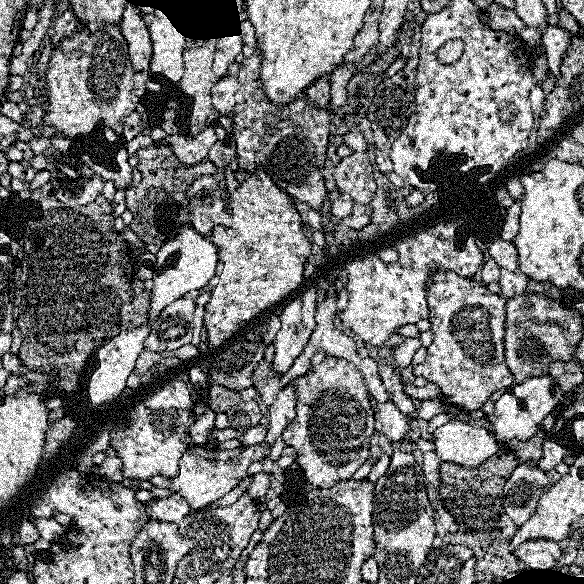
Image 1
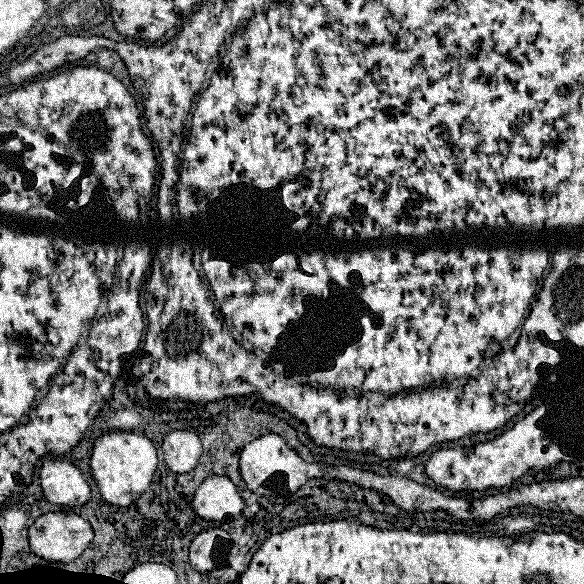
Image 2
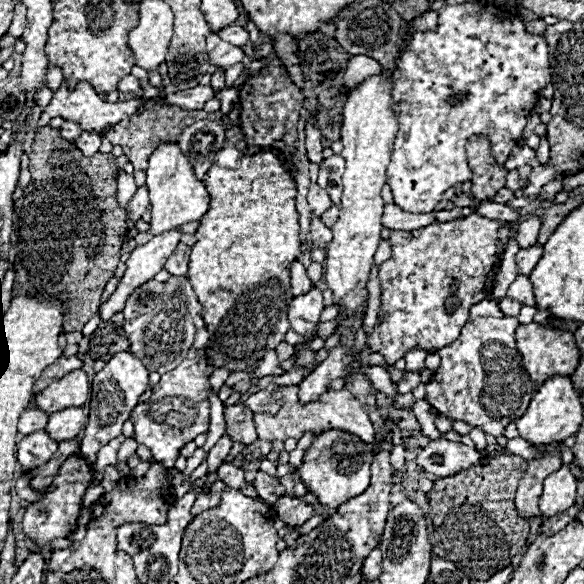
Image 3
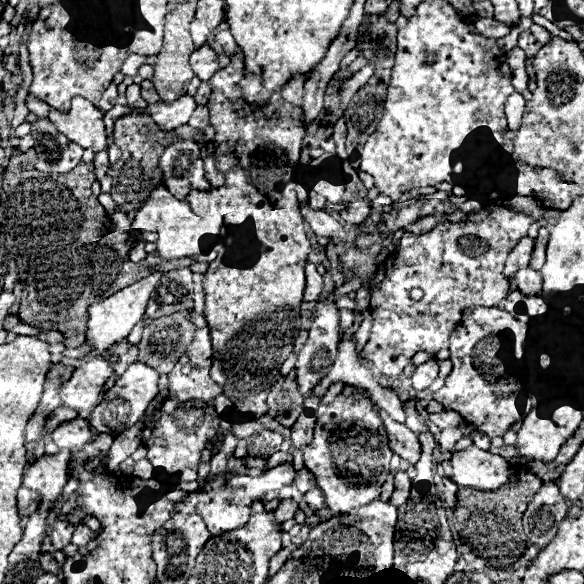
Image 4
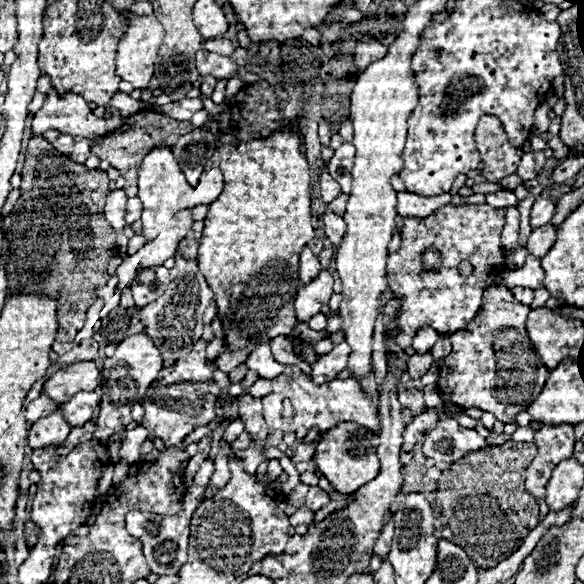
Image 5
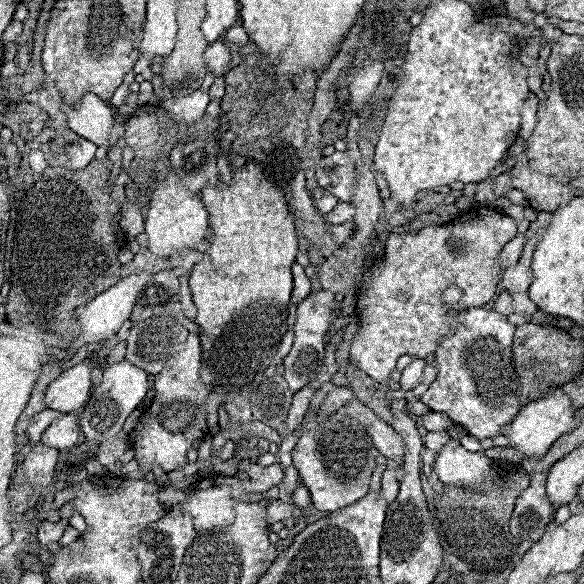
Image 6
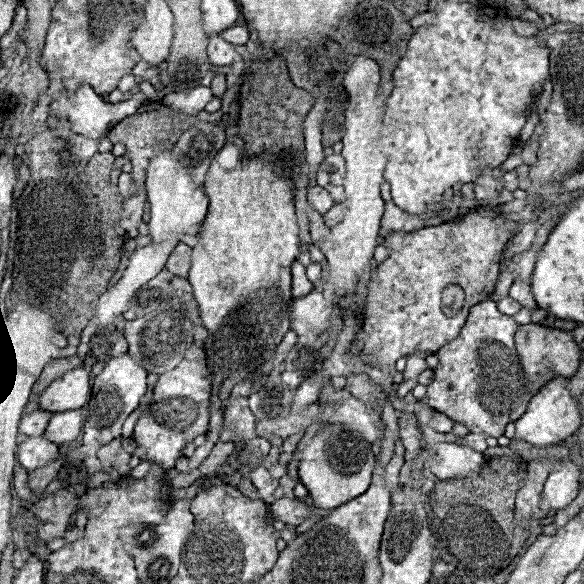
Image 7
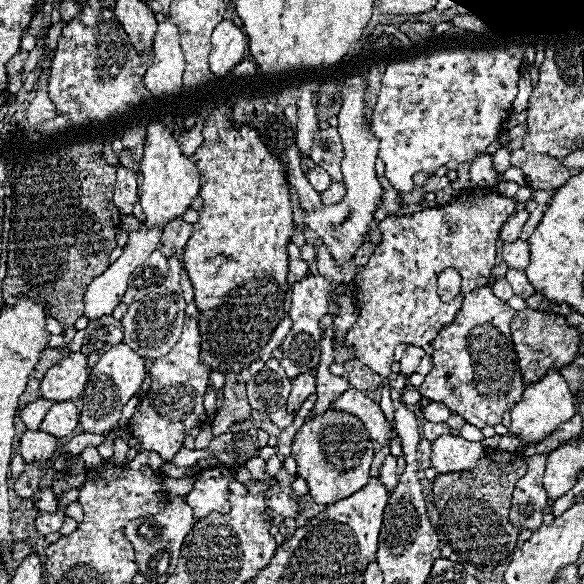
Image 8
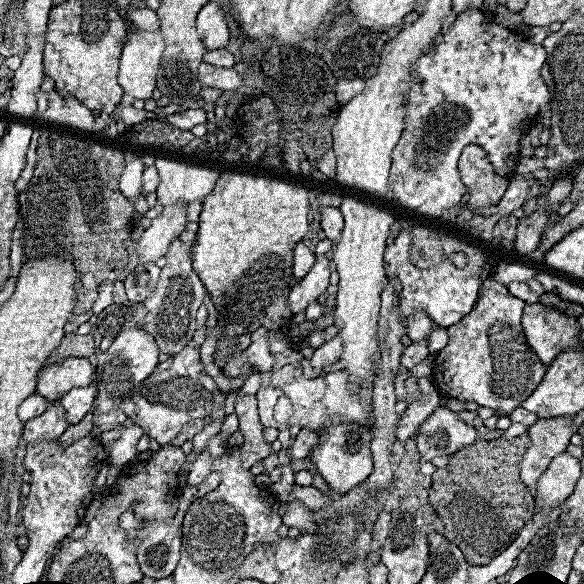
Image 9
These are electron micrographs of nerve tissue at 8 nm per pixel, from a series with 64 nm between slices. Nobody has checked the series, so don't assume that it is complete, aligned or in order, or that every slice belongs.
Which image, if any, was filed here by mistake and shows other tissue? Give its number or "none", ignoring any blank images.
2

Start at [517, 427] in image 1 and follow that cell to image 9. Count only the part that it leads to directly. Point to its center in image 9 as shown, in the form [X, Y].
[572, 381]

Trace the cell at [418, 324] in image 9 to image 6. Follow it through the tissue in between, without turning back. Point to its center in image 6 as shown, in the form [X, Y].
[411, 378]

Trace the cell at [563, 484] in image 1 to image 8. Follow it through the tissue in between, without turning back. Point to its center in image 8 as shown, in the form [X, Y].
[535, 567]

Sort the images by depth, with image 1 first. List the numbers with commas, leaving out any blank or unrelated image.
1, 4, 6, 8, 7, 3, 5, 9

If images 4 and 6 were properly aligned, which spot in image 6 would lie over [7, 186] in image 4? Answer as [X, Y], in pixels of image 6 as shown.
[20, 184]

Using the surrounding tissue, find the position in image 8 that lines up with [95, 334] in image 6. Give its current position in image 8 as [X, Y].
[92, 320]

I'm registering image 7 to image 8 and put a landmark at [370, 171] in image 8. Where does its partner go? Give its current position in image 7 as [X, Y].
[374, 191]

